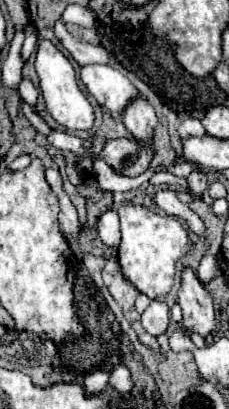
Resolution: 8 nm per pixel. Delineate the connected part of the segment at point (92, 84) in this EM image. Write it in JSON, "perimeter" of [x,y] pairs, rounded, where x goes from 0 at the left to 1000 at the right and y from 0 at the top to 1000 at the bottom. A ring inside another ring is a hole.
{"perimeter":[[[402,154],[349,164],[349,193],[376,208],[384,227],[463,267],[489,271],[498,286],[533,276],[533,267],[603,232],[603,218],[498,164]]]}

